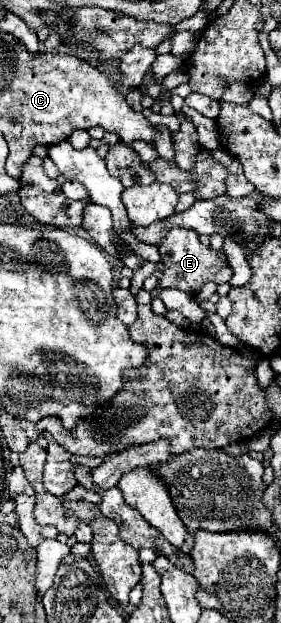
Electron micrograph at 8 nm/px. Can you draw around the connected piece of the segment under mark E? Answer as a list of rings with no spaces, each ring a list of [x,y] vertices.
[[[172,227],[168,235],[164,235],[162,243],[158,245],[160,257],[162,257],[162,277],[158,279],[156,287],[150,291],[152,297],[158,297],[162,289],[174,287],[180,291],[186,291],[190,295],[196,295],[208,281],[212,283],[228,283],[232,277],[232,267],[214,251],[212,247],[206,247],[200,243],[196,231],[186,231],[182,227]]]

